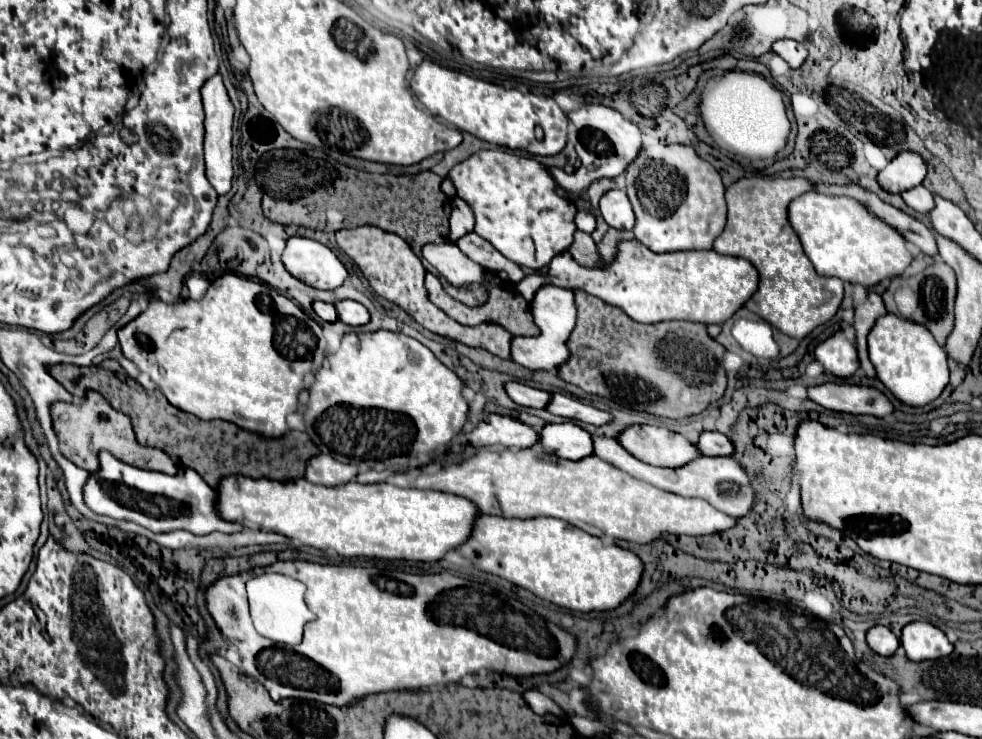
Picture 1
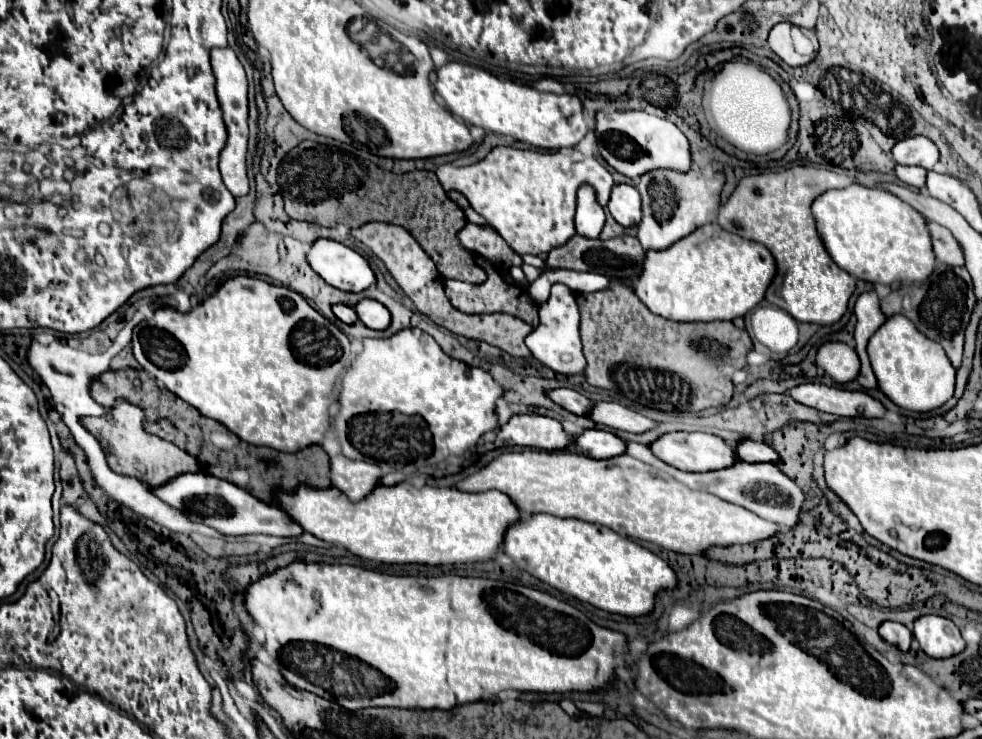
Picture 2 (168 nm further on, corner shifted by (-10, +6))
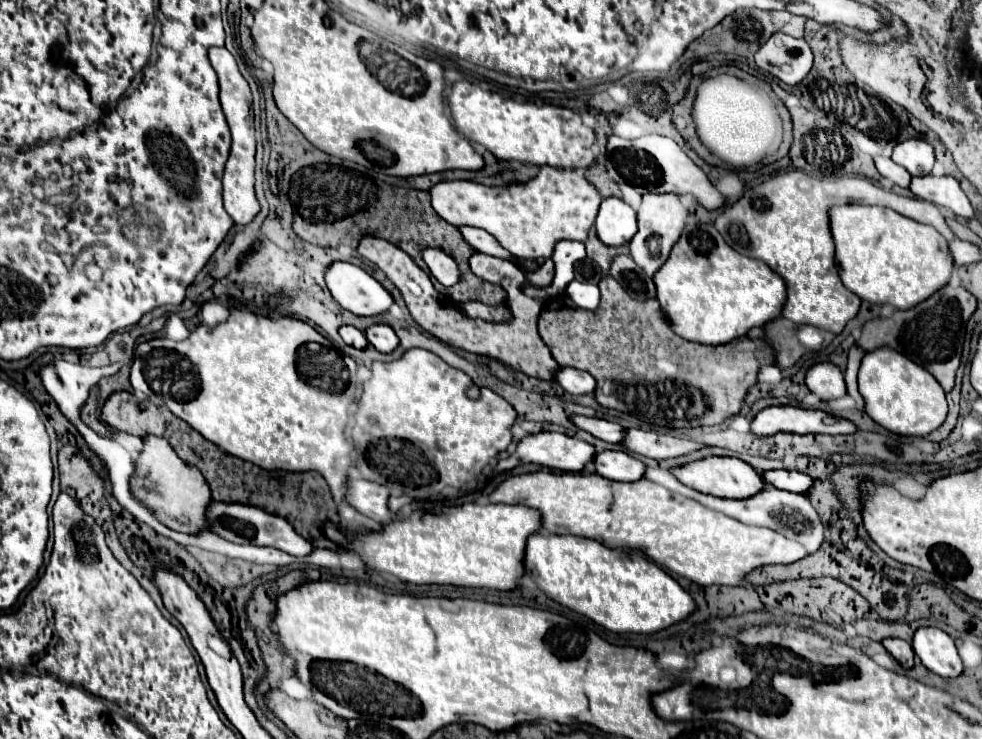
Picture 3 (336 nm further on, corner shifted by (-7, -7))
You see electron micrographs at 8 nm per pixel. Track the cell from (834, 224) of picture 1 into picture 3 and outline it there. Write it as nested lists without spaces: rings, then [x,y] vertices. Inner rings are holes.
[[[871,205],[831,207],[829,219],[839,277],[861,299],[911,309],[949,283],[955,265],[947,239],[935,227],[915,223],[893,209]]]

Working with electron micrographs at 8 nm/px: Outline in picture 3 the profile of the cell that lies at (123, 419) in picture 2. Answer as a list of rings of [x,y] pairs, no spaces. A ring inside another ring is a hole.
[[[145,437],[143,451],[137,463],[137,477],[145,483],[145,489],[131,489],[139,501],[155,511],[159,521],[173,531],[201,533],[207,525],[207,505],[211,503],[211,489],[195,465],[185,463],[173,451],[173,447],[161,437]]]

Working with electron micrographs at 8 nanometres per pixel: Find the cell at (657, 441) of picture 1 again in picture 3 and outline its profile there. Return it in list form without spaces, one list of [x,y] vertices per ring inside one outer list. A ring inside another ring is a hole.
[[[707,457],[677,469],[671,469],[671,473],[675,473],[675,477],[679,481],[683,481],[683,485],[697,489],[701,493],[707,495],[715,495],[715,497],[723,497],[723,499],[743,499],[743,497],[751,497],[755,493],[759,493],[759,489],[765,489],[767,483],[763,481],[763,477],[745,461],[737,459],[737,457]]]

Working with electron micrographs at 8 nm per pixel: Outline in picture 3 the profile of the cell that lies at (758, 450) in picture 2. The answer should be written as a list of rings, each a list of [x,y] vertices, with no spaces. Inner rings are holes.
[[[767,471],[767,473],[763,473],[763,479],[777,489],[801,493],[801,495],[807,495],[813,485],[811,477],[801,471]]]

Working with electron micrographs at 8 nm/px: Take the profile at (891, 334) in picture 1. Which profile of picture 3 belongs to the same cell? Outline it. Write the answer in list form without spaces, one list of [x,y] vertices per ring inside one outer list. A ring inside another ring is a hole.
[[[881,347],[875,349],[875,353],[865,353],[859,369],[859,393],[865,399],[865,413],[877,425],[897,435],[925,437],[947,417],[945,391],[939,387],[937,379],[893,349]]]

